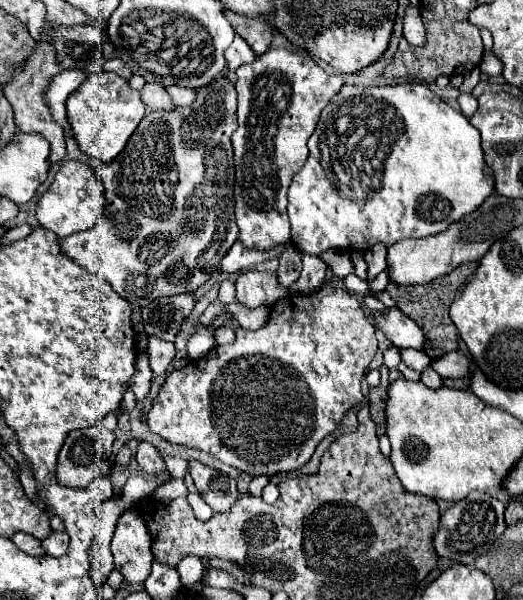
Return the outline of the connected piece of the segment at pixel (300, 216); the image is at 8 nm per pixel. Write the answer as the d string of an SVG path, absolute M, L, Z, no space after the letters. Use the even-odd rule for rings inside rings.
M409 83L409 85L387 85L387 87L355 87L355 85L343 85L339 93L331 99L331 103L321 111L317 129L309 137L309 159L305 163L305 169L301 169L288 190L287 213L291 221L291 239L293 245L301 253L309 255L321 255L327 249L343 249L343 251L367 251L375 243L383 243L385 247L393 245L399 239L405 237L427 237L433 233L439 233L441 229L447 229L451 221L459 221L461 217L473 213L491 193L493 193L493 173L489 169L485 171L483 151L481 151L481 137L477 131L471 129L469 119L463 117L459 111L451 109L445 101L433 95L433 91L423 83ZM379 163L383 163L383 179L379 189Z

